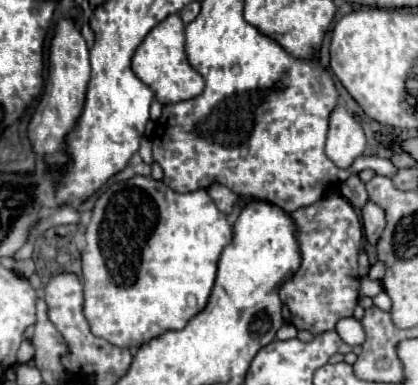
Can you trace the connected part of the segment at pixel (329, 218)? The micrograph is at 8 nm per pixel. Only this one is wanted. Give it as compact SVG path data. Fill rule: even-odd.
M334 193L322 201L290 213L294 235L300 245L302 263L298 271L280 287L282 315L296 329L306 329L314 335L332 331L338 319L352 317L358 303L358 255L362 251L362 223L356 209L346 197Z

